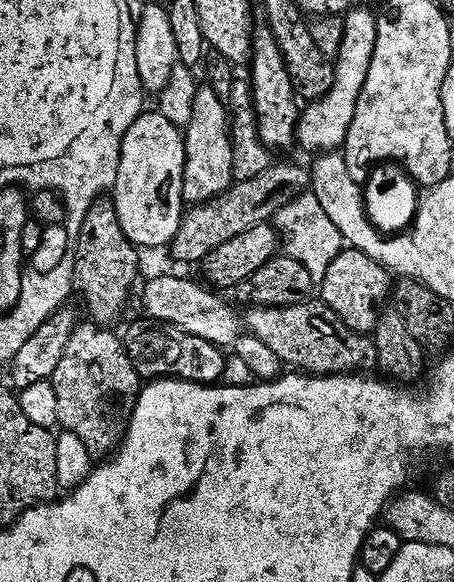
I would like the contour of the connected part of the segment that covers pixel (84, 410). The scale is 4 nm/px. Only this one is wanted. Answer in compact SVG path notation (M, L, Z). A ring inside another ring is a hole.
M93 321L79 323L62 354L62 362L58 362L58 370L54 370L51 384L57 395L57 418L61 429L78 434L82 442L92 451L93 457L104 458L115 453L124 442L128 432L128 424L132 421L132 412L136 408L136 398L140 395L142 377L136 373L125 341L116 337L111 329Z

